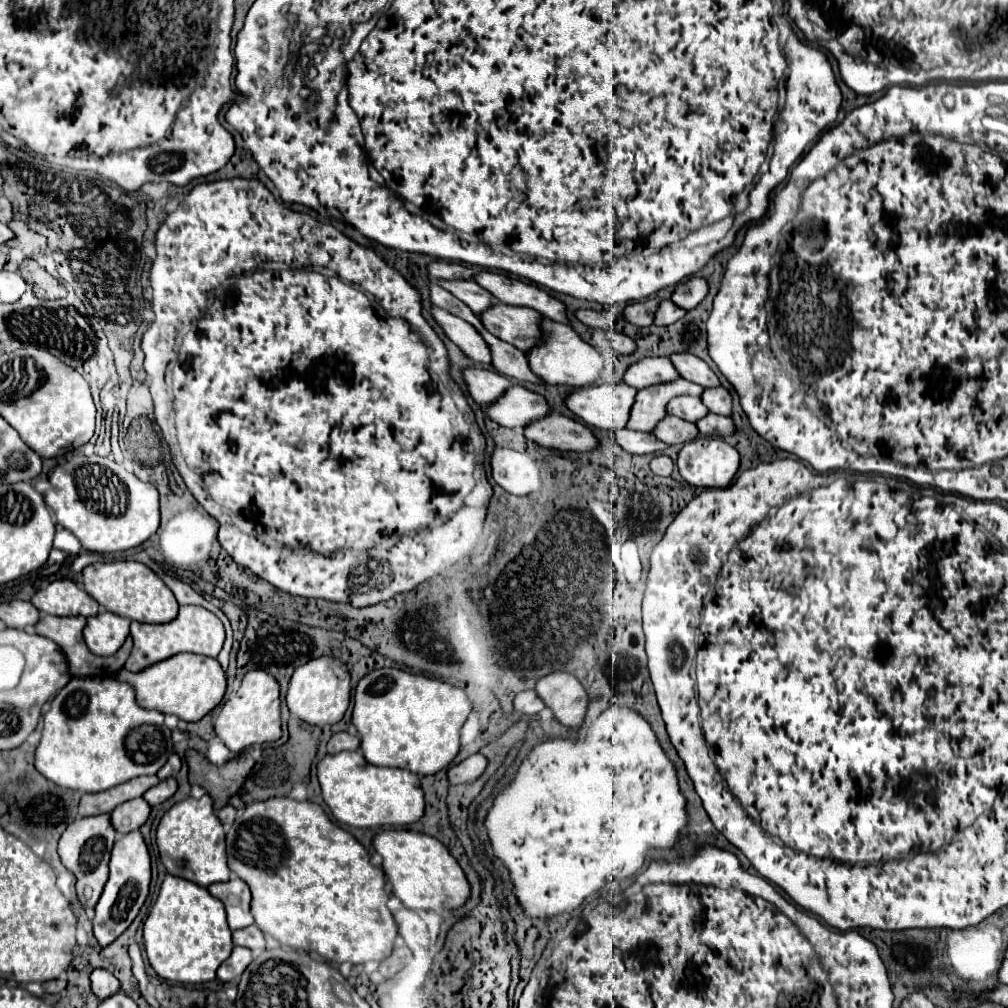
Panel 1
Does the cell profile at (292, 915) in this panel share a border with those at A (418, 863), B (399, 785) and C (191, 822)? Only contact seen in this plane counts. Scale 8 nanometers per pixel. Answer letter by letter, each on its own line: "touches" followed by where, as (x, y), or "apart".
A: touches (387, 905)
B: touches (338, 823)
C: touches (226, 853)

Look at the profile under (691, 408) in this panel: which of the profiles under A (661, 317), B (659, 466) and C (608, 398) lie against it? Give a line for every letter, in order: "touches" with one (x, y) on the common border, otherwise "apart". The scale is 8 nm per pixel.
A: apart
B: apart
C: apart

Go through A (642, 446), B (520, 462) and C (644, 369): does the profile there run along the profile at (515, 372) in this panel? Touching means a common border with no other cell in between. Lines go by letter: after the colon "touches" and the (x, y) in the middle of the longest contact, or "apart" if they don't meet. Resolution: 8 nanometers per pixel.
A: apart
B: apart
C: apart

